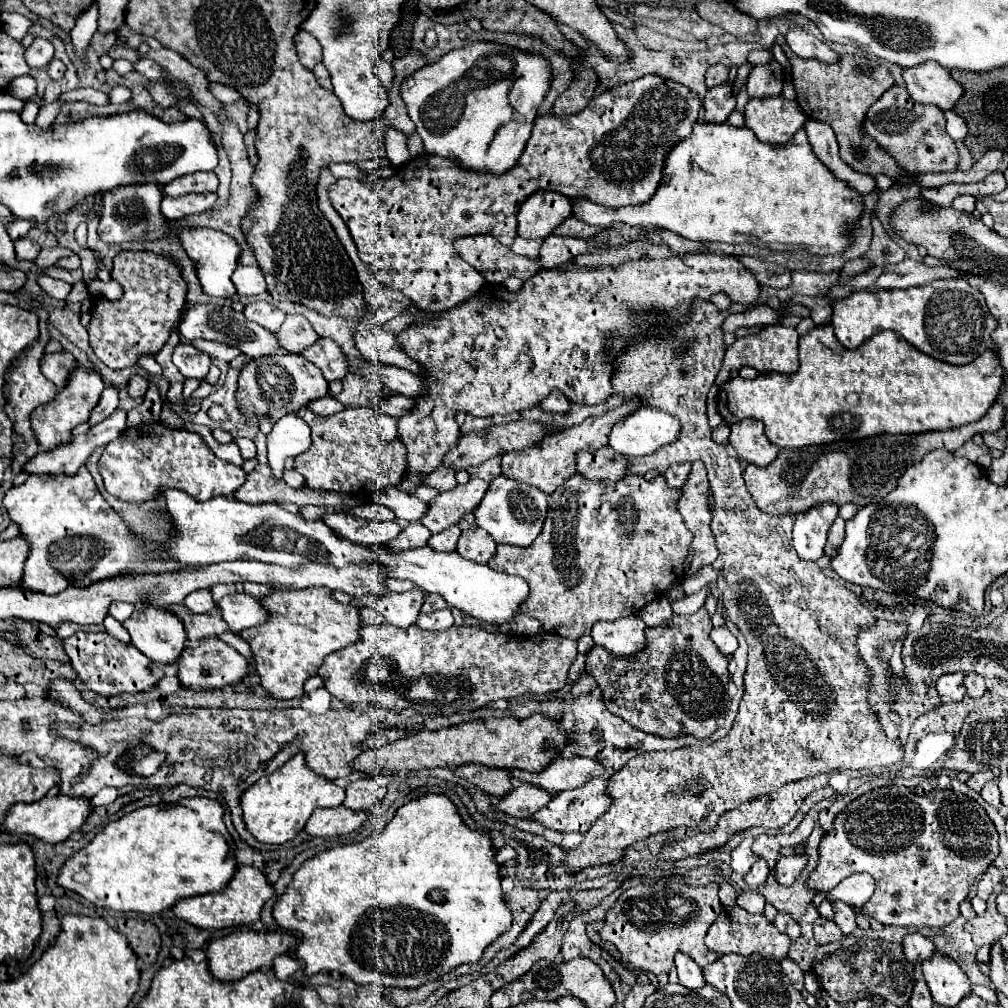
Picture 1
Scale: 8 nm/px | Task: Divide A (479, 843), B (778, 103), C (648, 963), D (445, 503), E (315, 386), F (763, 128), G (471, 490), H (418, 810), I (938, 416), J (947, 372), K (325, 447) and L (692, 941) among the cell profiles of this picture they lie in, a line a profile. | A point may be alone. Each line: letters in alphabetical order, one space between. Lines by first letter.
A H
B F
C L
D G
E
I J
K

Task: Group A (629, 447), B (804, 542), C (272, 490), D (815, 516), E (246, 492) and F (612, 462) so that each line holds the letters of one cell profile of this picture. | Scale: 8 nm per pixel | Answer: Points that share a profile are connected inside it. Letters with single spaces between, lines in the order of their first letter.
A
B D
C E
F

